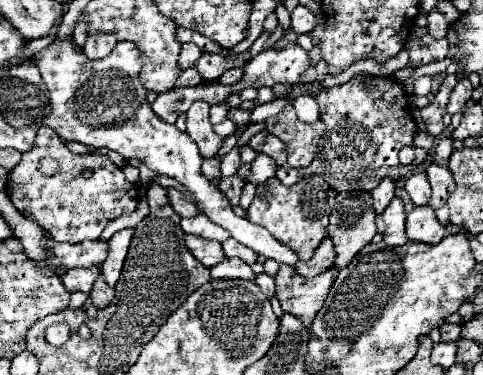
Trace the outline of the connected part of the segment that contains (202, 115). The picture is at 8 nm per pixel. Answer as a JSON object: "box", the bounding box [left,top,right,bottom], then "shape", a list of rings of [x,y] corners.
{"box":[187,101,223,157],"shape":[[[195,101],[187,111],[187,133],[197,143],[199,153],[203,157],[213,157],[221,147],[223,137],[213,131],[209,121],[209,105],[207,101]]]}

